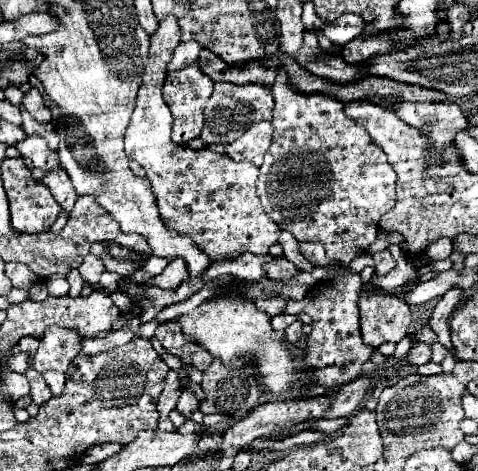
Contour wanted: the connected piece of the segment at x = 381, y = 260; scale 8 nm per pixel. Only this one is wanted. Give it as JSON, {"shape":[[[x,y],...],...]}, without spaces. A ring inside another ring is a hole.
{"shape":[[[383,250],[379,254],[373,254],[375,258],[375,274],[383,274],[383,268],[393,268],[393,258],[391,258],[391,252],[389,250]]]}

